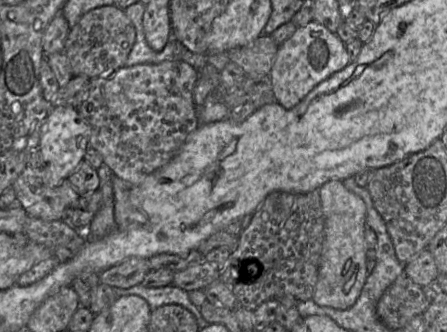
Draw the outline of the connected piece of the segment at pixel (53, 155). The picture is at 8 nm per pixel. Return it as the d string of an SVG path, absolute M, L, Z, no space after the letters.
M51 107L40 128L38 149L44 161L45 178L50 187L58 186L78 168L89 146L91 128L76 108Z

